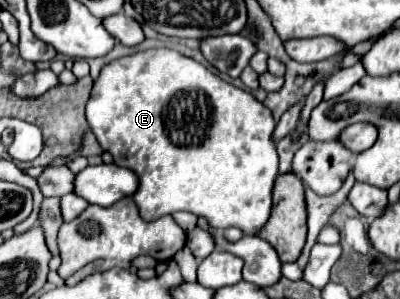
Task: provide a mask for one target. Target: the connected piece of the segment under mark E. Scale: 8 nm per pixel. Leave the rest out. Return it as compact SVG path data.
M151 48L109 62L93 84L87 102L87 122L101 150L109 152L117 166L137 174L139 186L133 200L147 222L179 210L203 216L217 230L237 226L245 234L255 234L267 222L271 190L279 170L271 110L193 58L169 48Z

